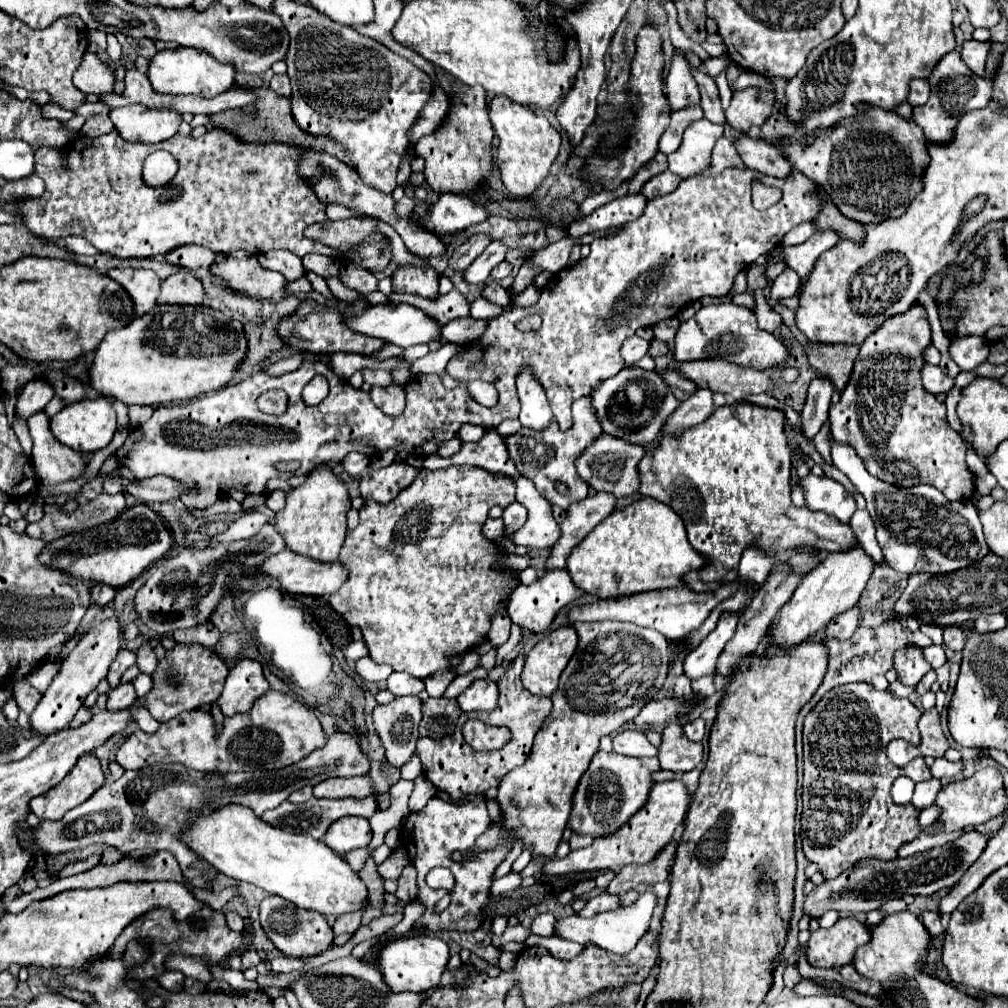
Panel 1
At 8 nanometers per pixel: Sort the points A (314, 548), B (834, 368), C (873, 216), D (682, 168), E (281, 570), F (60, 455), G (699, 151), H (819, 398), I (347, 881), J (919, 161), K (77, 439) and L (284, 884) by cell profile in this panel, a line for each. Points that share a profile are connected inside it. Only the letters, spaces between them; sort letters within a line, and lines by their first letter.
A
B
C J
D G
E
F
H
I L
K

